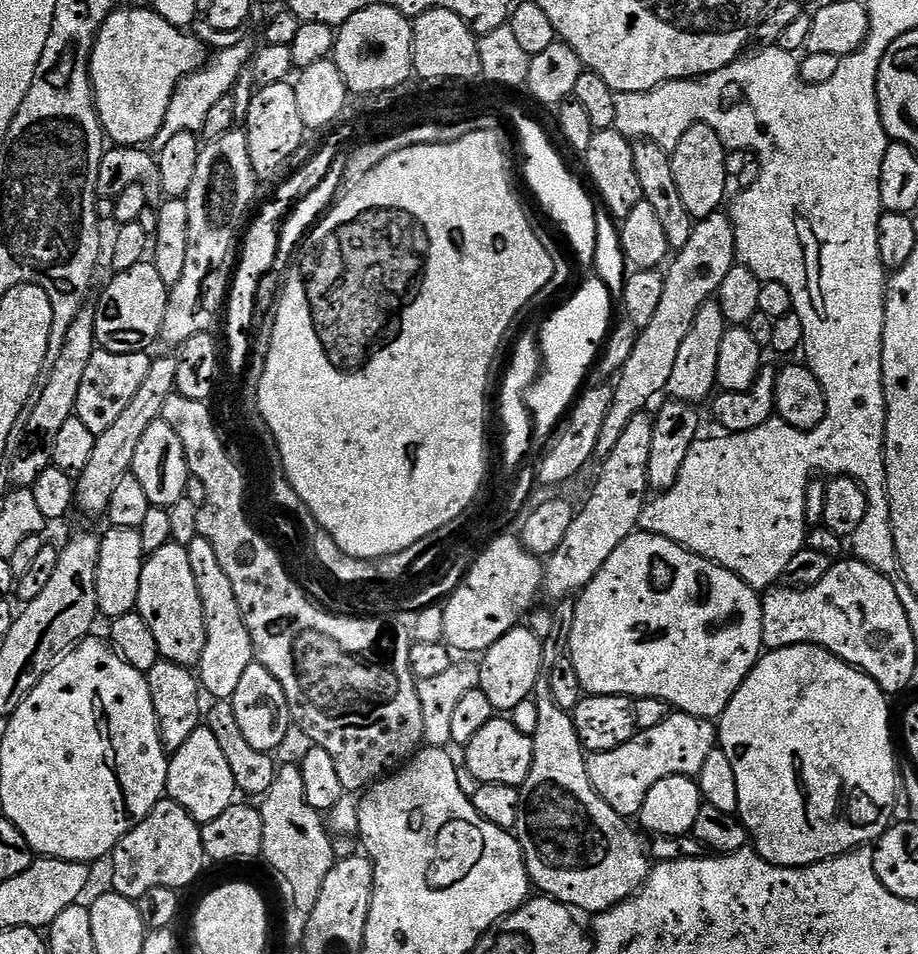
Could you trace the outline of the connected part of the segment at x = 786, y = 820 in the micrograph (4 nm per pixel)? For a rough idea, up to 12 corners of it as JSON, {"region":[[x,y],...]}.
{"region":[[816,644],[718,717],[738,815],[805,868],[892,827],[889,697]]}

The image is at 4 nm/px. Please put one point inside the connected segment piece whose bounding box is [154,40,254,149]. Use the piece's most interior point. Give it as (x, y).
(195, 95)

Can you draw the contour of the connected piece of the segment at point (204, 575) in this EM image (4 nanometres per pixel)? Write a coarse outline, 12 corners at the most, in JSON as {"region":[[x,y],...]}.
{"region":[[186,545],[202,598],[200,687],[231,700],[254,662],[234,585],[214,546]]}

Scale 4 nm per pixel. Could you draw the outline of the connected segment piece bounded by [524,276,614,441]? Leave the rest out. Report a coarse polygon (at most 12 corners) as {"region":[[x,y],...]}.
{"region":[[592,276],[538,332],[543,368],[524,395],[547,441],[612,321]]}

